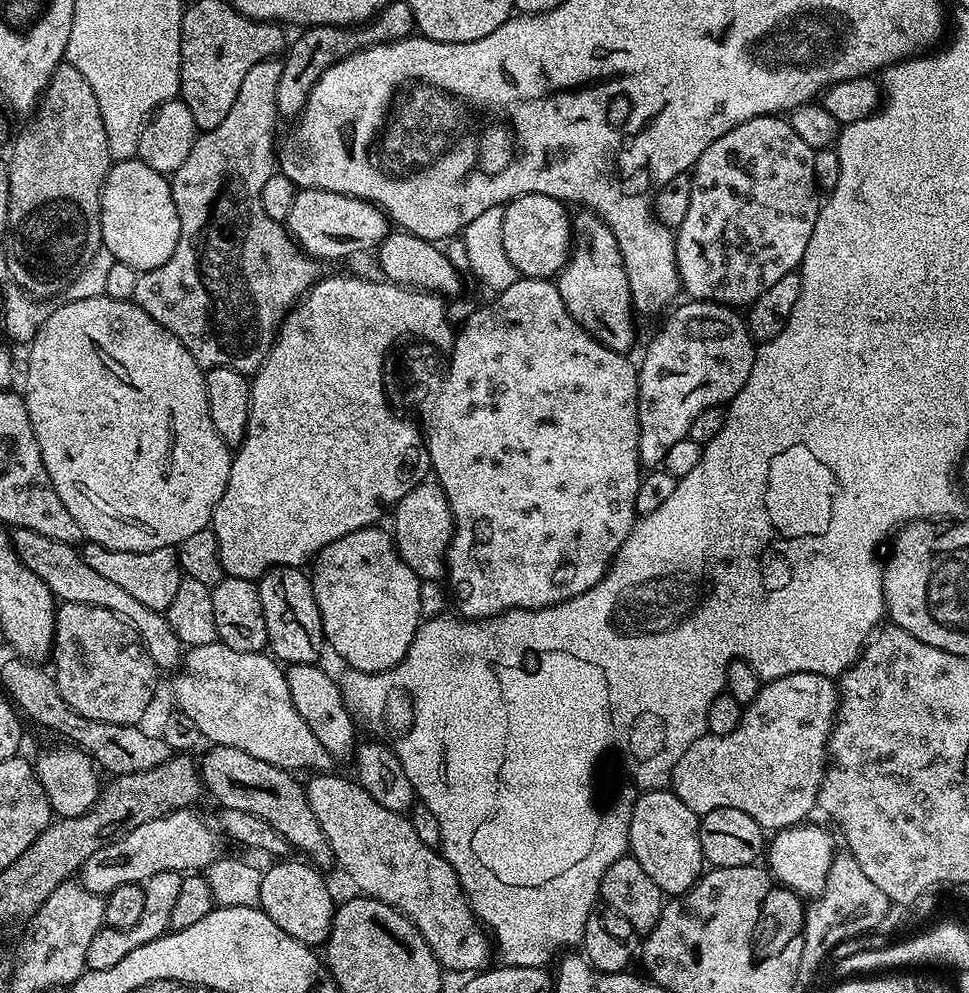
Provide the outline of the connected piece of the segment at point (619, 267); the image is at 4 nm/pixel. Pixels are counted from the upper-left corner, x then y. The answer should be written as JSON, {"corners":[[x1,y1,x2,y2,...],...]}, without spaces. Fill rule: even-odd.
{"corners":[[577,211,574,216,574,231,570,245,568,261,558,273,555,281,556,289,562,294,562,302,567,306,568,313,579,322,602,346,615,352,631,353,632,343,636,340,636,324,632,321,634,309,632,307,632,291,630,282,626,278,624,255,620,253,618,242,605,220,601,220,594,212]]}

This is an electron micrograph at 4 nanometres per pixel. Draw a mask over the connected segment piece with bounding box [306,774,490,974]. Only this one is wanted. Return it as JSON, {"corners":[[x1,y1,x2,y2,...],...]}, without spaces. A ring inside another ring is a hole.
{"corners":[[316,774,313,775,312,781,307,781,306,791,308,793,308,801,310,802,310,810,314,810,314,818,318,818,318,826,322,826,322,834,326,834,326,842,330,842,330,850,332,851,332,859,340,868,357,884,359,891,365,896,372,896,376,900,381,900,384,904,388,904,391,908,398,909,404,917,407,918,412,925,422,934,422,938,426,938,426,942,430,946,430,950,436,955,436,961,439,962,441,969,452,972,464,972,463,974,475,974,489,963,488,960,488,944,490,948,490,936,483,924,476,919,472,912,472,907,468,905,468,898,464,894,464,889,460,887,460,878,456,871,450,866,450,862,445,860,443,855,437,849,426,846,418,839,418,834,414,834,414,826,411,819,407,815,395,812,394,810,386,810,386,806,378,806,378,802,374,802,374,798,370,798,370,794,366,794,366,790,355,779,347,780,344,776,336,776,337,774]]}

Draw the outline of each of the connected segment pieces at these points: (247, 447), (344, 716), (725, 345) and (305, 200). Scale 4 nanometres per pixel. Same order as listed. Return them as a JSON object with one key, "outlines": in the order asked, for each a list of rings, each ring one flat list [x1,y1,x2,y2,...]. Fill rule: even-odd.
{"outlines":[[[327,276,317,280,314,287,304,295,303,300,289,312,288,317,280,325,280,331,276,333,276,343,272,345,267,358,262,362,259,372,251,377,252,405,248,415,248,429,244,440,235,449,230,478,226,482,226,490,218,506,212,511,210,525,213,534,218,538,218,554,225,576,246,578,256,582,269,568,278,568,281,564,307,565,330,542,354,530,373,527,379,521,376,519,387,508,389,511,399,500,406,498,406,494,414,490,414,486,421,480,429,479,432,472,430,454,424,445,423,431,411,419,408,421,395,416,391,406,388,405,390,396,386,391,384,366,386,357,393,351,392,343,407,332,412,336,432,336,436,344,449,343,448,308,444,305,447,304,445,297,438,296,435,292,394,284,384,278,363,280,360,276]],[[319,663,287,665,290,698,294,702,294,710,302,714,302,722,310,726,314,738,322,742,324,749,332,755,333,761,351,761,358,747,358,739,356,740,358,724,353,713,349,712,348,705,344,703,344,694,340,690,339,683,335,679,332,681,320,667]],[[689,299,687,303,677,303,667,313,667,316,669,315,668,321,657,330,656,337,649,342,648,349,644,352,644,361,639,361,638,364,638,398,636,399,638,402,638,454,640,455,641,465,644,466,663,465,666,454,670,451,670,446,674,446,674,442,682,442,688,439,690,422,694,422,694,418,698,418,698,414,702,414,702,410,719,408,727,405,729,400,733,400,738,394,738,390,742,390,742,386,746,386,746,378,750,378,750,370,756,361,757,345,754,343,751,334,748,333,748,321,741,313,740,316,736,313,739,311,733,305,715,304,712,300,694,299]],[[301,188,294,198,294,206,290,209,286,227,292,233,292,239,309,256,327,262,352,256,355,252,364,252,367,248,379,248,380,243,388,237,390,221,388,213,381,210,377,204,371,204,369,200,317,188]]]}

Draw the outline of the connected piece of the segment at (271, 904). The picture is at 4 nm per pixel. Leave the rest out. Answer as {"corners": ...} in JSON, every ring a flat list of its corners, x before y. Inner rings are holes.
{"corners":[[284,858,258,880,258,904,265,914,286,934,298,938,298,942,309,946,320,946,327,941,334,923,332,892,321,873,311,863,299,864,293,858]]}

